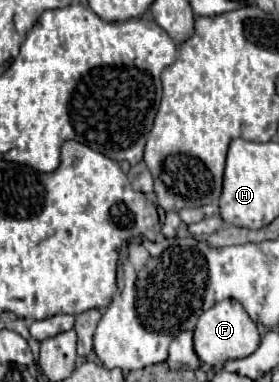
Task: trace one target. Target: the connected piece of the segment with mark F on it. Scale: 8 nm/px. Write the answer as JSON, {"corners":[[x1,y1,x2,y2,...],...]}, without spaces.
{"corners":[[223,300,211,310,203,312,195,328,195,352,199,360,207,366,225,364,227,360,237,360,253,354,259,348,261,336,257,324,249,318,245,308,237,300]]}

